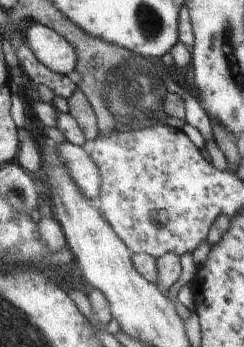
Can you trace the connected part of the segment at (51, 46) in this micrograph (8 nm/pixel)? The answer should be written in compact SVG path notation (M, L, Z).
M37 22L27 31L27 42L50 71L68 75L78 66L75 47L59 32Z

